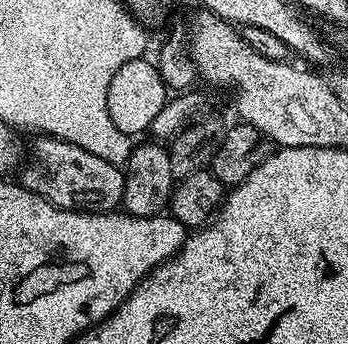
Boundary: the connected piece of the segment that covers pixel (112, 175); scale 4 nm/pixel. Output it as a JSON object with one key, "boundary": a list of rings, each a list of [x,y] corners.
{"boundary":[[[44,134],[36,139],[39,140],[29,147],[22,168],[21,182],[25,189],[66,211],[114,211],[122,204],[124,172],[116,164],[101,161],[101,157],[93,157],[93,153],[66,143],[64,139]]]}

